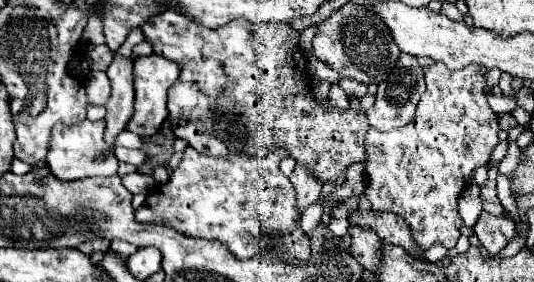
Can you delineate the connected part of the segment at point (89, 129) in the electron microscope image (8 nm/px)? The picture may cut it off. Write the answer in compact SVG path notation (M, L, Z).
M84 119L76 125L58 123L56 131L52 133L52 143L50 143L48 159L46 159L50 171L58 179L66 179L66 181L94 177L94 175L104 175L104 177L114 175L118 169L118 159L114 155L106 155L102 163L94 161L102 151L108 151L108 147L104 147L104 129L106 129L106 119L100 119L100 121Z

